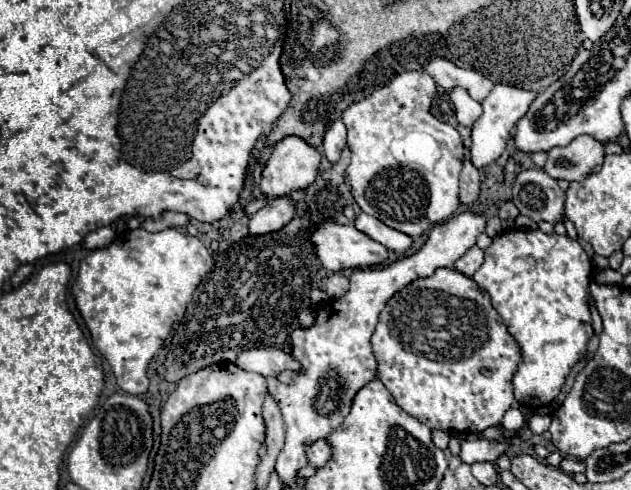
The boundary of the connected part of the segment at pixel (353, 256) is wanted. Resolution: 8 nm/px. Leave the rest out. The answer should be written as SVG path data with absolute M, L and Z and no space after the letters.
M324 224L324 228L316 230L312 240L316 240L322 266L332 272L340 272L344 268L376 266L388 260L388 248L352 224Z

